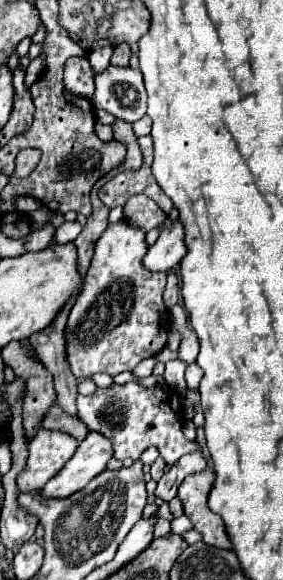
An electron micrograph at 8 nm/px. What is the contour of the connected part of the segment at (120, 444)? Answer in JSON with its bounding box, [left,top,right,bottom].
[77,382,199,464]

